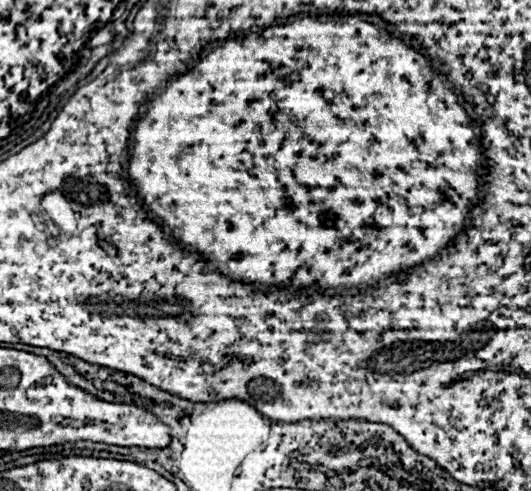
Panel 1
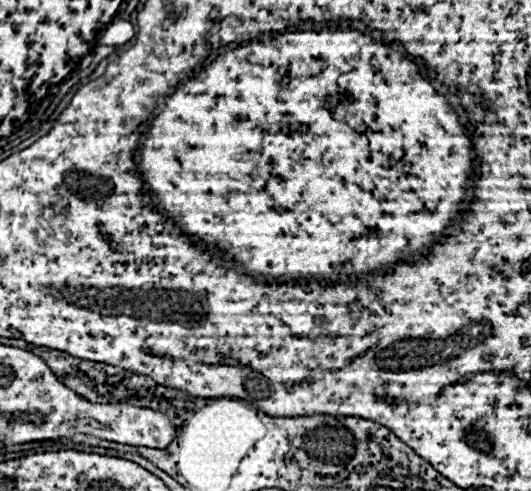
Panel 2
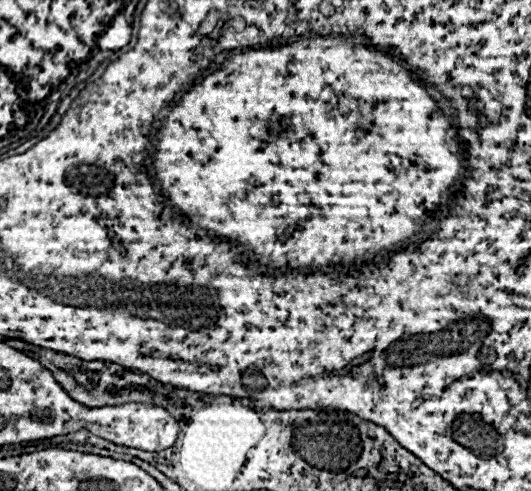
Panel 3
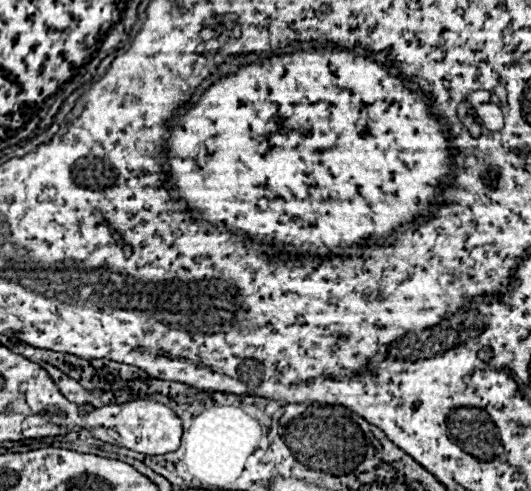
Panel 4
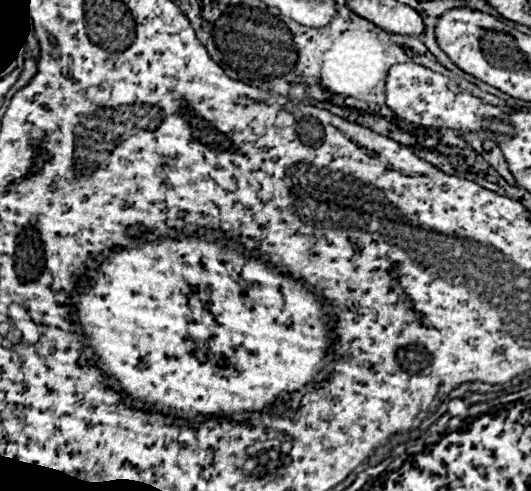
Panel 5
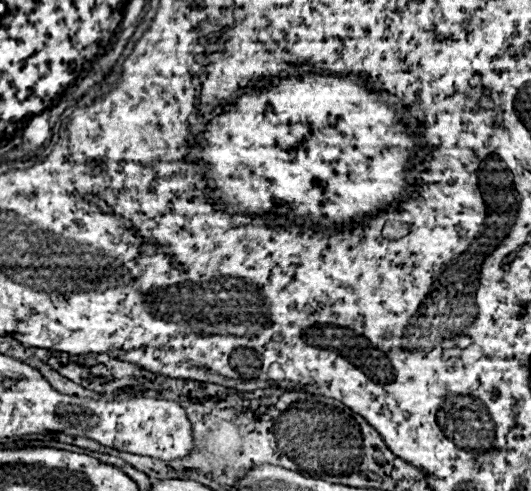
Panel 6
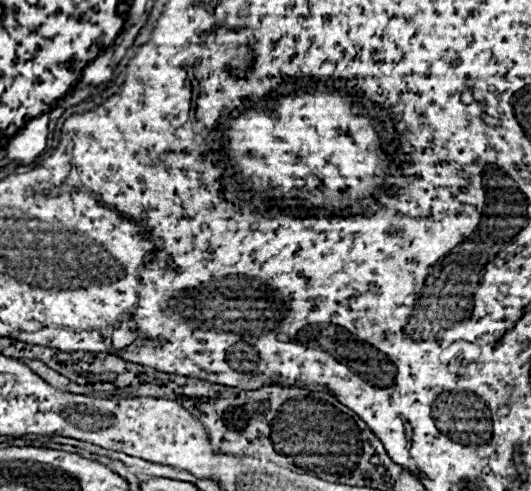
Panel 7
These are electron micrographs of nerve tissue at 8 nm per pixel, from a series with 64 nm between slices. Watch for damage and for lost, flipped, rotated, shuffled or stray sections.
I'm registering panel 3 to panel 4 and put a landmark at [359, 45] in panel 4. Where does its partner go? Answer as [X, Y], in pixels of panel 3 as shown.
[359, 45]

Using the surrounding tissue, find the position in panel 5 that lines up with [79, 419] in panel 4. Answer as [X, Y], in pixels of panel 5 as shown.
[487, 119]

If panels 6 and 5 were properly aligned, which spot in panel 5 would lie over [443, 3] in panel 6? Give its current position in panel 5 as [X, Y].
[37, 441]

